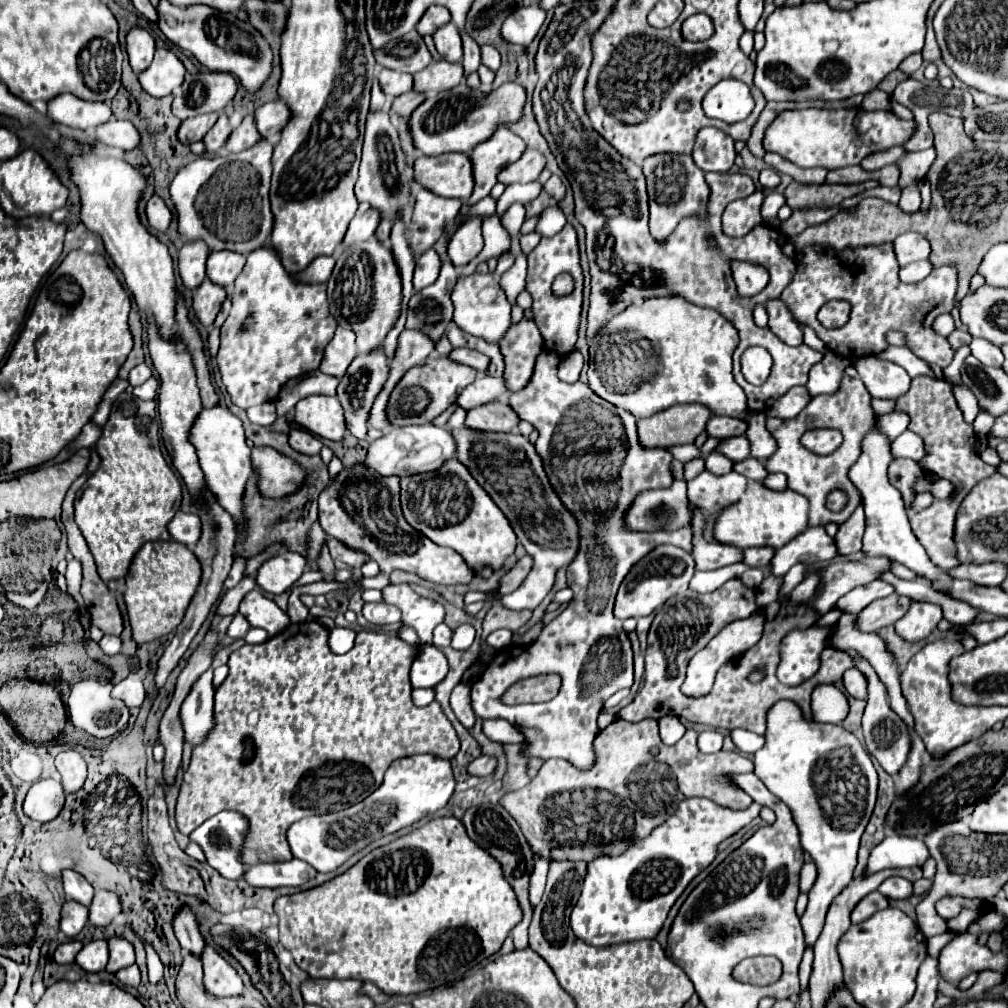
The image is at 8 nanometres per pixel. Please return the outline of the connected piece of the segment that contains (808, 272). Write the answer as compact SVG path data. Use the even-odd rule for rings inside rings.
M812 244L800 250L800 260L796 274L788 288L782 292L782 300L788 304L794 318L802 324L808 324L816 330L818 338L826 344L828 350L838 352L844 358L860 358L860 356L874 356L888 348L886 334L888 332L902 332L906 336L906 346L930 364L938 364L946 368L952 358L954 350L950 348L948 340L938 336L932 328L936 316L944 312L952 312L956 306L956 288L958 288L958 274L956 266L948 264L942 268L932 270L924 280L917 284L905 284L898 280L898 260L894 254L894 244L878 244L878 246L858 246L836 250L830 246ZM844 298L852 304L852 314L848 324L842 328L824 328L816 320L816 312L828 300Z

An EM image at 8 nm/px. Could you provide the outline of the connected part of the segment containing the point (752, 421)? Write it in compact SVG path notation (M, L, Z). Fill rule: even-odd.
M764 412L750 414L746 418L746 422L748 422L746 436L748 436L750 446L752 446L752 456L766 460L768 456L772 456L776 452L776 440L766 430L766 414Z

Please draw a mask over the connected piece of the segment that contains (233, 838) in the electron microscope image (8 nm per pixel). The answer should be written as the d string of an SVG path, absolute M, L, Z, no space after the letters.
M220 812L198 826L190 840L200 844L206 862L218 870L224 878L240 878L244 874L244 866L238 860L244 834L248 830L248 820L238 812Z

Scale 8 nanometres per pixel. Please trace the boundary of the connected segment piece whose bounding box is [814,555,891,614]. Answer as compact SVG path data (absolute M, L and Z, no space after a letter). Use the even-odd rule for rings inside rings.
M865 555L861 560L852 560L838 556L830 566L818 570L818 574L822 574L822 582L826 584L822 594L814 600L816 610L826 614L836 606L836 600L840 600L840 596L852 588L870 584L883 572L890 570L891 563L887 558L872 559Z

